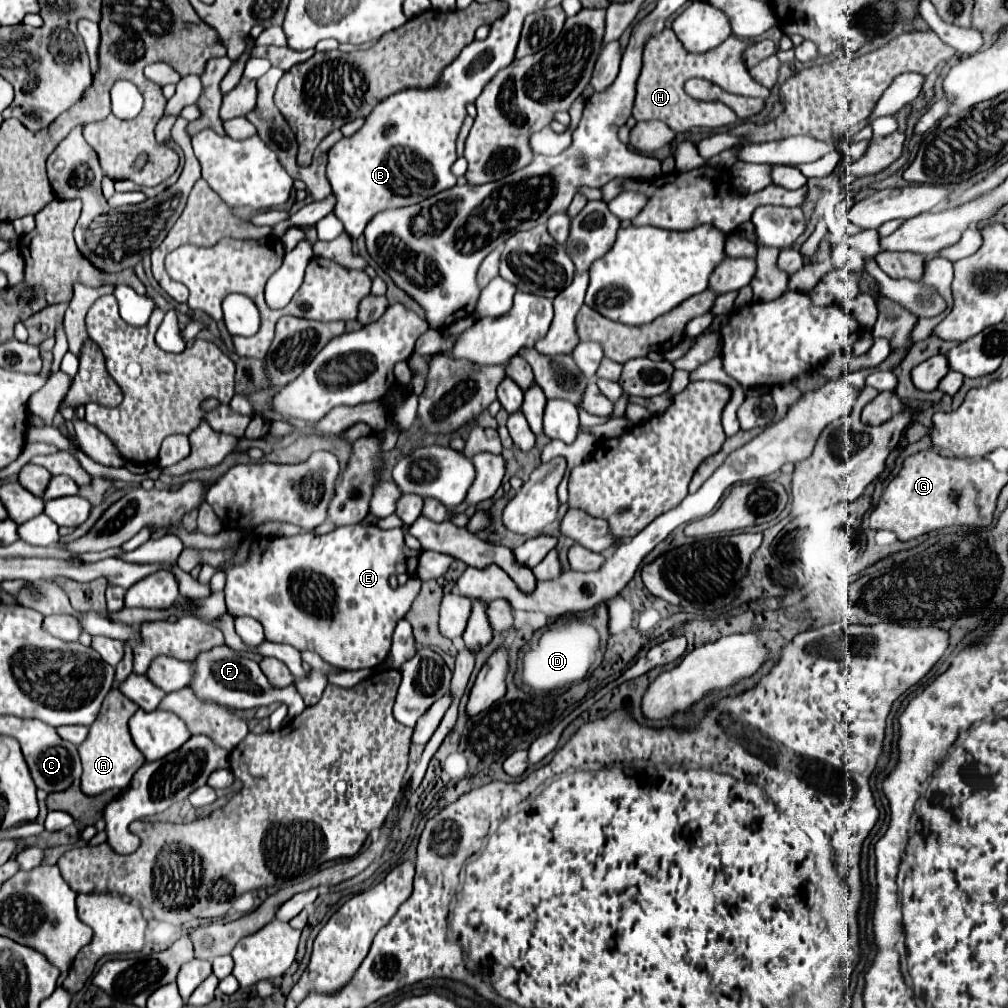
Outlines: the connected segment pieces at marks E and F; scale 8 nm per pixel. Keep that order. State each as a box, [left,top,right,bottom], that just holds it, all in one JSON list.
[[225,525,421,671],[189,645,305,717]]

